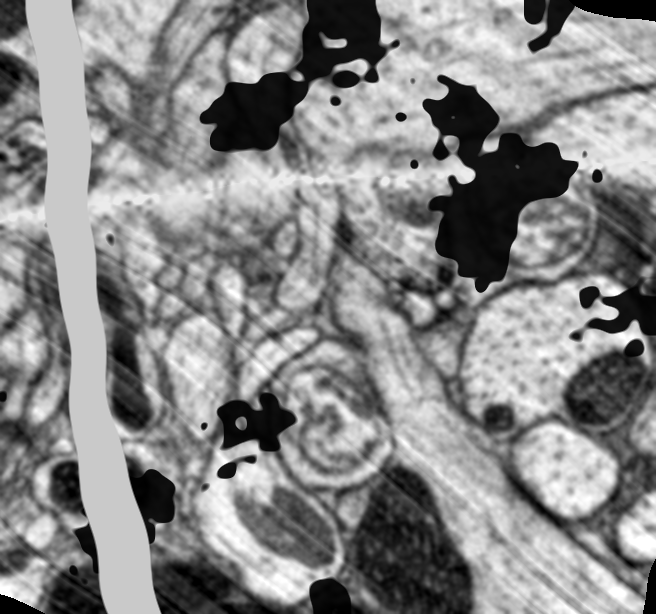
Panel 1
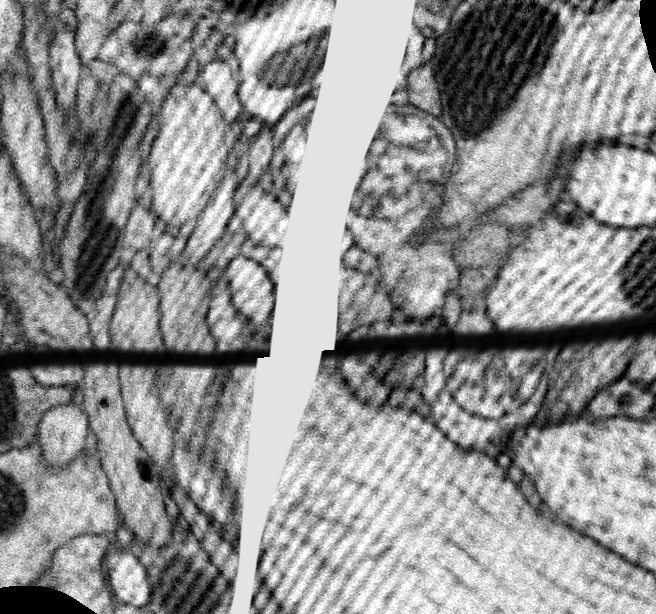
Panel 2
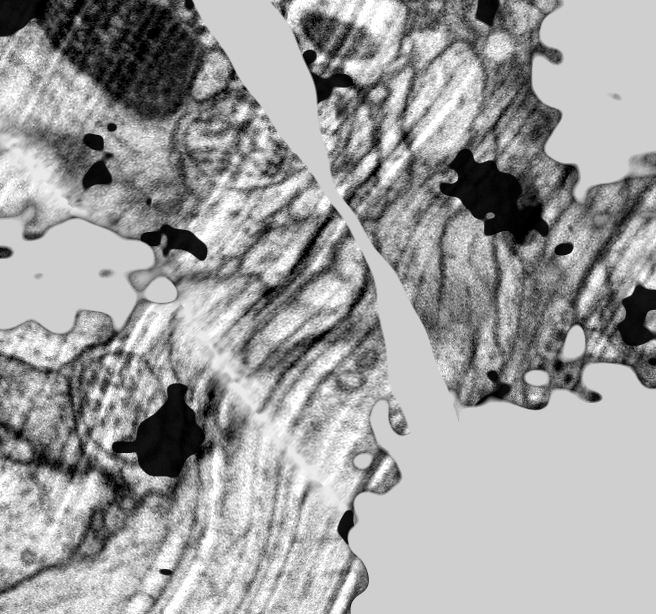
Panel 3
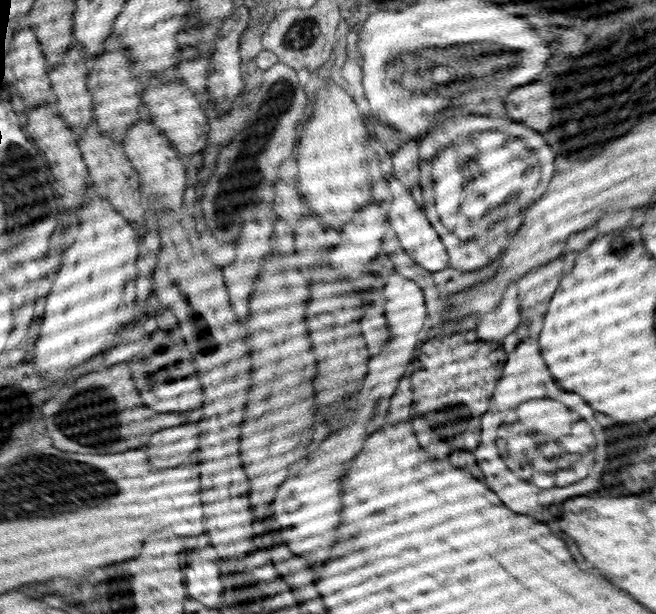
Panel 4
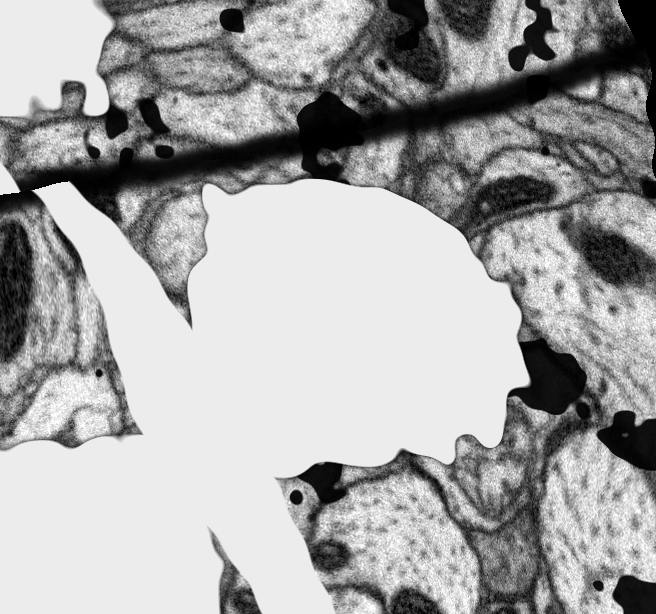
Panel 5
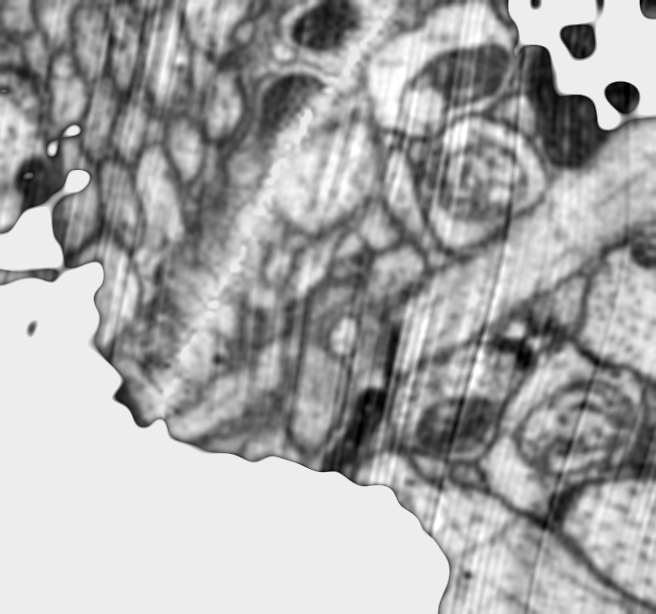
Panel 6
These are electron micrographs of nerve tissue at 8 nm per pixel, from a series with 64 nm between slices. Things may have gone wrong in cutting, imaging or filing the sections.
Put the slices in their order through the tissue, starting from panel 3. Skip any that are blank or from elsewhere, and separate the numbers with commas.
3, 2, 4, 1, 6, 5

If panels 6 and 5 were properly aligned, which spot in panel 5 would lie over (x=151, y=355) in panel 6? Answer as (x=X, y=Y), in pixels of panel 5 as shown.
(x=364, y=96)

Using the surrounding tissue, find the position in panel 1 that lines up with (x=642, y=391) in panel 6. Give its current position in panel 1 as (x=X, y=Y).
(x=576, y=267)

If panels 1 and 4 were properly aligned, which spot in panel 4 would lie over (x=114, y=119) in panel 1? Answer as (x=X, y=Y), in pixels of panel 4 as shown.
(x=199, y=412)

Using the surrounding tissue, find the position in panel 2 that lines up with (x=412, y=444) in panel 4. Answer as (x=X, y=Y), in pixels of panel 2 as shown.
(x=343, y=404)

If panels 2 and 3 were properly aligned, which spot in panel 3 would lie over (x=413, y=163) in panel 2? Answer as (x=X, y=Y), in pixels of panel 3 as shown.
(x=226, y=143)

